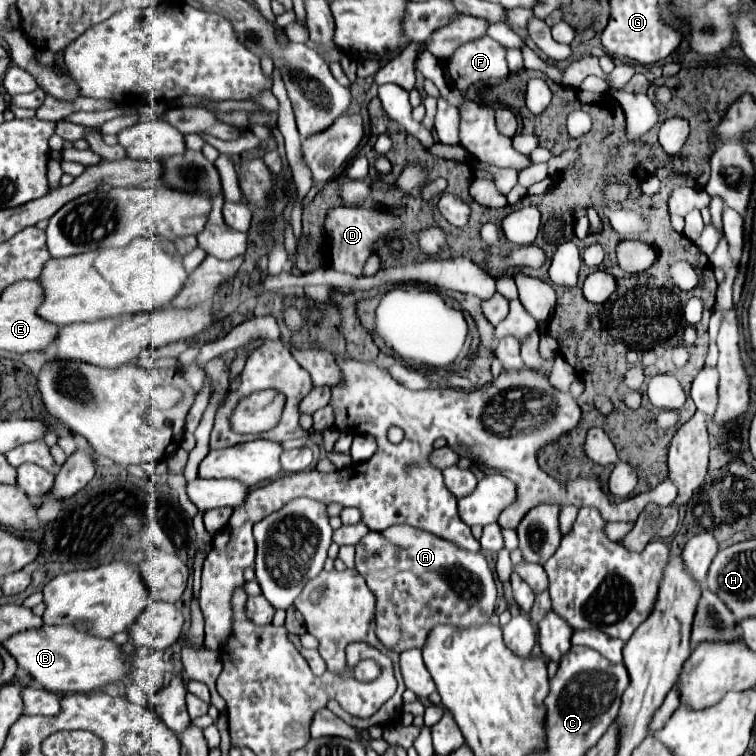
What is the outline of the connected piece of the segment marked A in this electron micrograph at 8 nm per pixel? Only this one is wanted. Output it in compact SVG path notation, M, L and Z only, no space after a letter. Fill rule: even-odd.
M397 524L383 532L369 532L365 538L357 542L355 568L365 578L369 590L375 594L375 634L381 644L397 654L419 648L427 644L431 630L437 624L449 624L457 628L477 628L491 620L497 600L497 586L493 580L493 572L481 552L471 552L459 548L457 544L433 536L425 530Z

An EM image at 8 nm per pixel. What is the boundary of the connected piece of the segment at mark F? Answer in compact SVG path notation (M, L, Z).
M483 36L457 48L447 60L447 70L461 92L471 84L493 84L509 74L505 50L497 40Z

